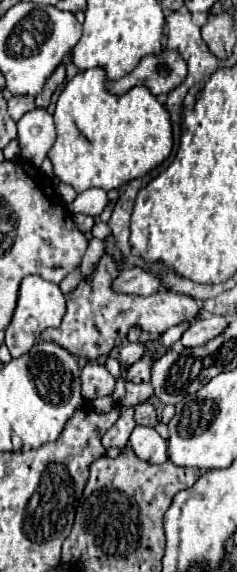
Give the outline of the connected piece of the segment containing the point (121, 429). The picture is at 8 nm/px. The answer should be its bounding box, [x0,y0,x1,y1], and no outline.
[103,406,137,448]

